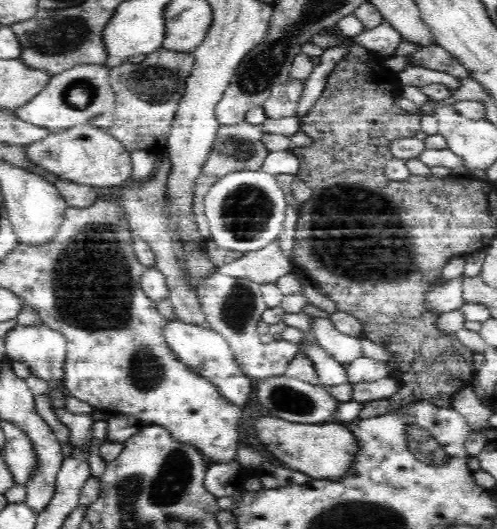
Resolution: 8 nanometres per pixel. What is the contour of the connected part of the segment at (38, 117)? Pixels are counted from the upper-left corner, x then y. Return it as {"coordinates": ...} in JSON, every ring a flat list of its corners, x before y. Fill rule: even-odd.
{"coordinates":[[77,65,51,76,46,89,19,108,16,114,27,123,55,133,90,122,95,116,113,108,116,96,111,88,111,71,101,65]]}

